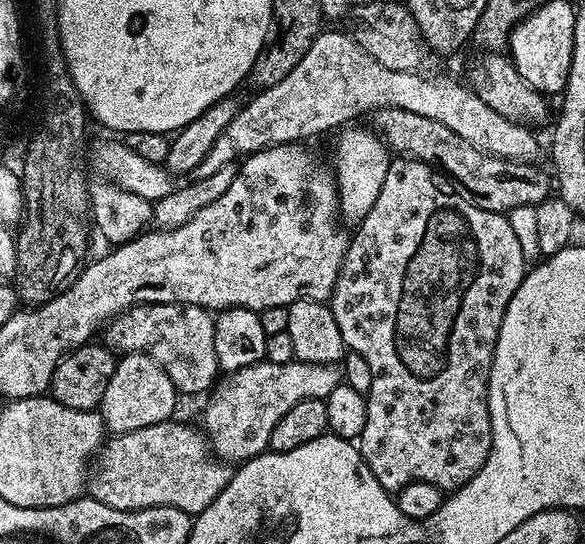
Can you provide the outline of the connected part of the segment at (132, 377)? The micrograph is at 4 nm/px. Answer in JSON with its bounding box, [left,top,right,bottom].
[99,354,179,435]

